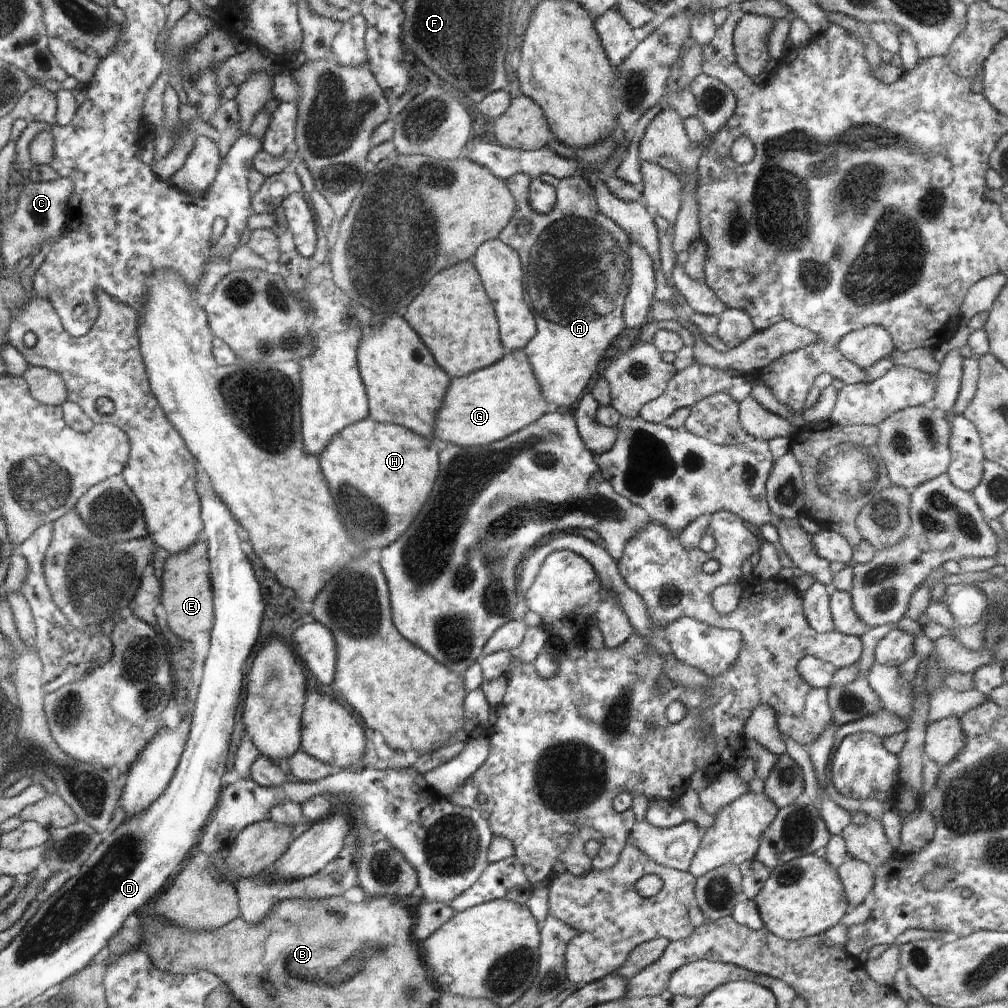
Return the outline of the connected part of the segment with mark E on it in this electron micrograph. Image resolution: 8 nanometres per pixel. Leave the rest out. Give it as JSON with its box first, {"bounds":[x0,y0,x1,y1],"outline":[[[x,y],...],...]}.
{"bounds":[161,541,215,640],"outline":[[[201,541],[179,555],[171,554],[162,574],[161,603],[171,630],[182,640],[191,640],[196,632],[212,632],[215,623],[215,592],[212,590],[211,556],[208,544]]]}

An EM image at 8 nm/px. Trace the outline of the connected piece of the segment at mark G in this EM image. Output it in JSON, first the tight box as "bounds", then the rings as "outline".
{"bounds":[431,350,554,448],"outline":[[[523,350],[509,351],[503,360],[487,368],[450,378],[440,410],[436,412],[431,438],[459,448],[484,446],[519,432],[554,409],[548,400],[544,400]]]}

